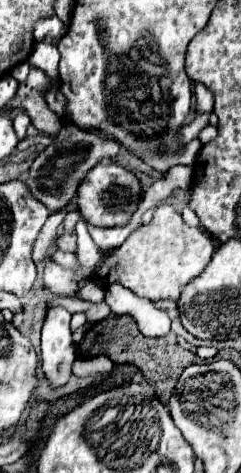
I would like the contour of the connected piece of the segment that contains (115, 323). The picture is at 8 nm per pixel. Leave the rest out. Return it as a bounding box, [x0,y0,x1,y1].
[78,314,202,404]

